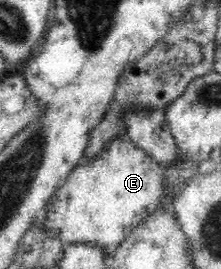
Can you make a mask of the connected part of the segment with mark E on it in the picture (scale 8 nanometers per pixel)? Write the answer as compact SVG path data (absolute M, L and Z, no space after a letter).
M114 139L112 143L106 144L106 149L100 151L98 157L94 157L92 161L88 161L86 165L84 163L79 164L74 168L68 175L68 177L59 187L56 192L50 197L50 200L45 205L42 216L45 216L45 231L51 231L55 233L65 244L76 244L76 243L88 243L90 245L97 245L98 247L117 247L126 239L131 231L134 231L138 225L142 223L150 214L153 214L157 210L157 205L161 201L166 201L168 195L170 195L170 188L168 184L163 180L163 168L156 162L150 155L144 152L142 149L136 147L131 141L123 141L123 139Z

